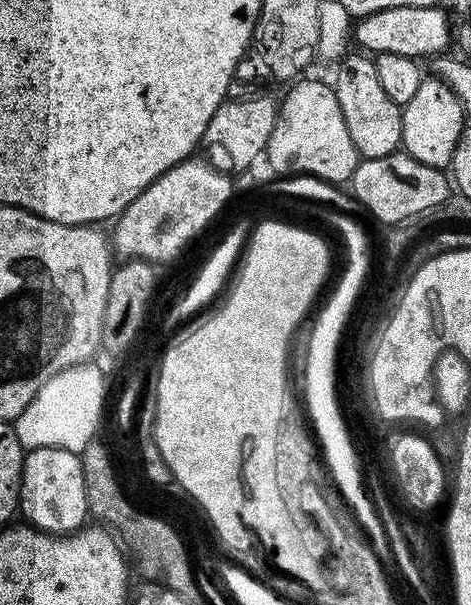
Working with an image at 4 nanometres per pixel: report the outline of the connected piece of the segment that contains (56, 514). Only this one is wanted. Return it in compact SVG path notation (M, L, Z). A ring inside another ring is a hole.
M39 446L30 449L28 453L24 455L23 465L21 468L21 496L19 499L19 510L23 515L25 513L24 521L28 525L32 526L34 530L43 530L47 534L54 536L64 536L67 534L72 534L84 527L86 525L87 519L85 516L90 513L88 508L87 492L85 491L85 480L84 480L84 468L82 466L82 455L80 453L64 450L63 448L47 448L46 446Z

